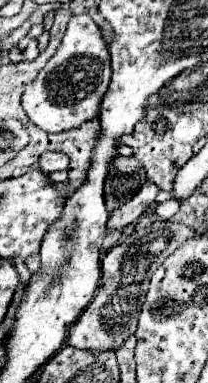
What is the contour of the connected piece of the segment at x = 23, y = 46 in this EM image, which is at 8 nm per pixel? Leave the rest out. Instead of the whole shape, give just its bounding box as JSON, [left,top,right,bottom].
[18,36,38,60]

